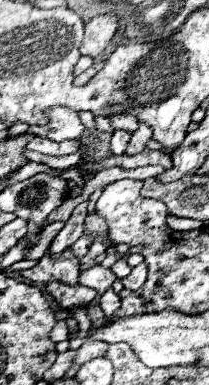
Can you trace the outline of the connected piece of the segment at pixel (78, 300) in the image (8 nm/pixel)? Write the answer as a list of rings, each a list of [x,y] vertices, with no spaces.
[[[61,282],[47,284],[47,292],[55,298],[59,308],[65,308],[65,310],[75,308],[75,306],[83,306],[83,304],[91,304],[97,296],[97,292],[93,288],[85,288],[81,284],[67,286]]]

